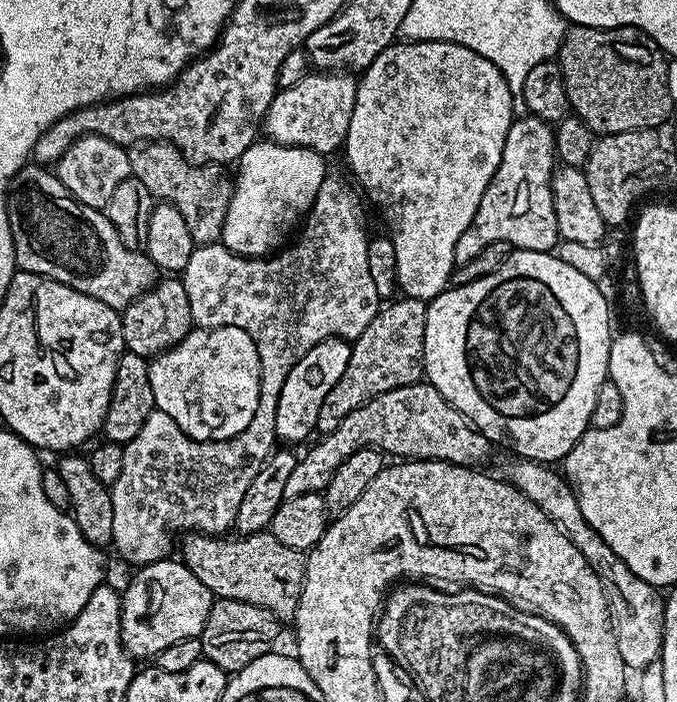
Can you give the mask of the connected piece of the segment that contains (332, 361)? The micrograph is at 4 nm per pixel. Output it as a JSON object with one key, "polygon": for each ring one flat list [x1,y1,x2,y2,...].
{"polygon":[[331,336,318,346,306,350,306,354,286,374,286,382,282,382,282,394,278,394,278,414,276,415,276,438,277,441,286,443,288,446,296,446,299,440,304,440,308,435,316,432,318,422,318,410,322,410,322,401,338,378,342,378,346,366,350,362,352,345,349,341,341,340,339,336]]}

